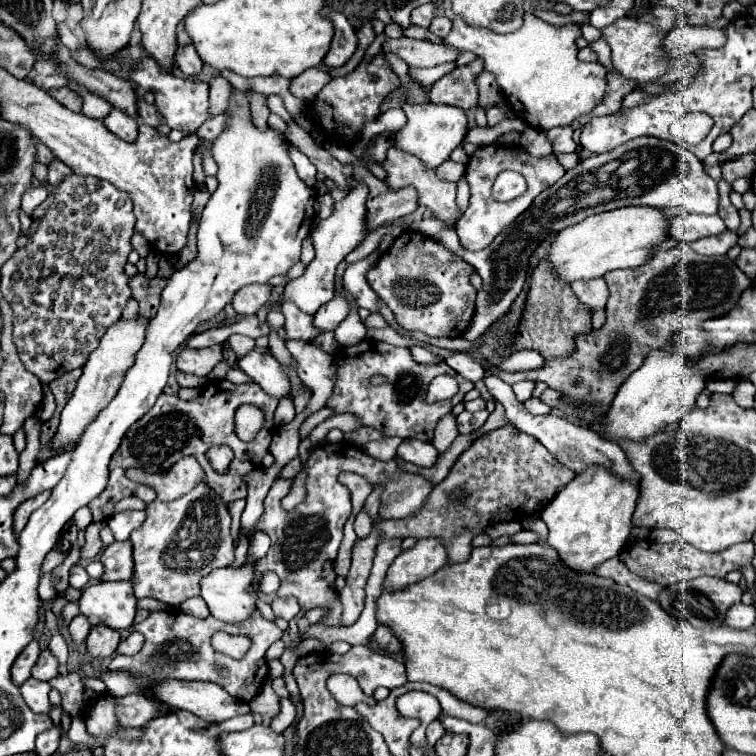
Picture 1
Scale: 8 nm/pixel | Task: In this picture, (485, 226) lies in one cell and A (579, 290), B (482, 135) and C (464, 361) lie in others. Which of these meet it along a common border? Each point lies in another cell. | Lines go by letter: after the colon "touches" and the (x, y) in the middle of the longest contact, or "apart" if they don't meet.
A: apart
B: touches (487, 144)
C: apart

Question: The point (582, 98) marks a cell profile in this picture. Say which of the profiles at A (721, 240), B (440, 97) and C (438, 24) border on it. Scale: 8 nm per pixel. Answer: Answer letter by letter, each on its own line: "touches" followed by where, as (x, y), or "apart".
A: apart
B: touches (483, 61)
C: touches (450, 29)

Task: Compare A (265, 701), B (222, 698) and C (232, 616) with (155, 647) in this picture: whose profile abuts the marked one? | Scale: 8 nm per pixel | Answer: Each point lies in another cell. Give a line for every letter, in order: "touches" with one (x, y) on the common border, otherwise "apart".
A: touches (258, 689)
B: touches (204, 681)
C: touches (232, 623)

